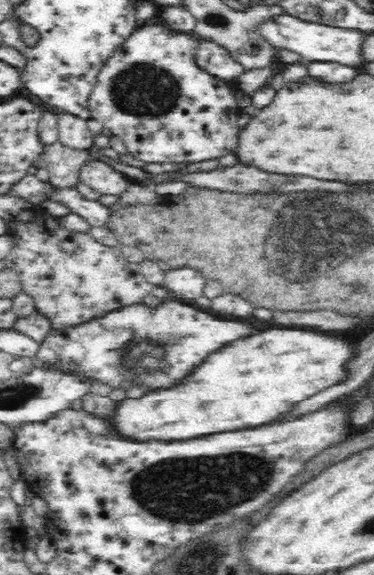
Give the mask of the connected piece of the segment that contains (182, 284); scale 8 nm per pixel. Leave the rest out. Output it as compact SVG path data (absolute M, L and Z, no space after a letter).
M171 268L165 272L163 287L166 287L170 293L184 299L200 299L204 297L204 289L211 284L200 271L194 271L192 268Z

